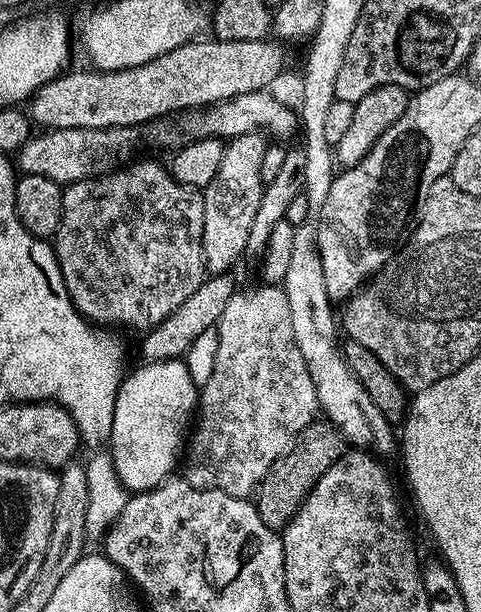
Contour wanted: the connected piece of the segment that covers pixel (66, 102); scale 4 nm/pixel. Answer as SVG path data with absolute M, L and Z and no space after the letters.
M199 38L135 68L115 72L67 71L34 91L28 101L28 116L42 130L138 128L166 118L169 112L182 112L185 108L201 110L240 94L269 89L269 84L281 74L282 63L286 60L286 52L281 47L285 48L270 38L256 42Z

